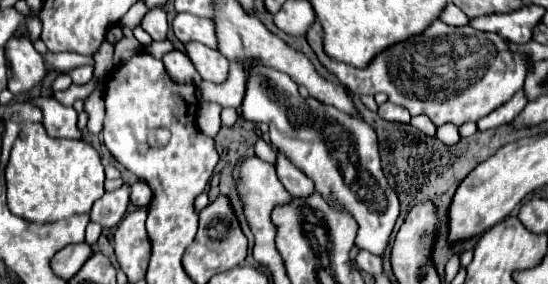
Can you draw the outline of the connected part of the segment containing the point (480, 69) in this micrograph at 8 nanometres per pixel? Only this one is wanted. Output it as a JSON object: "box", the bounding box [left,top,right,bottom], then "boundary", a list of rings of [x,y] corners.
{"box":[306,20,526,126],"boundary":[[[434,20],[422,34],[382,50],[366,68],[354,68],[328,58],[322,48],[322,26],[318,22],[310,26],[306,40],[320,64],[356,96],[384,92],[390,102],[404,106],[412,116],[426,114],[436,126],[448,122],[462,126],[480,120],[508,102],[522,88],[526,76],[526,56],[512,54],[504,38],[470,26],[454,28],[442,20]]]}

